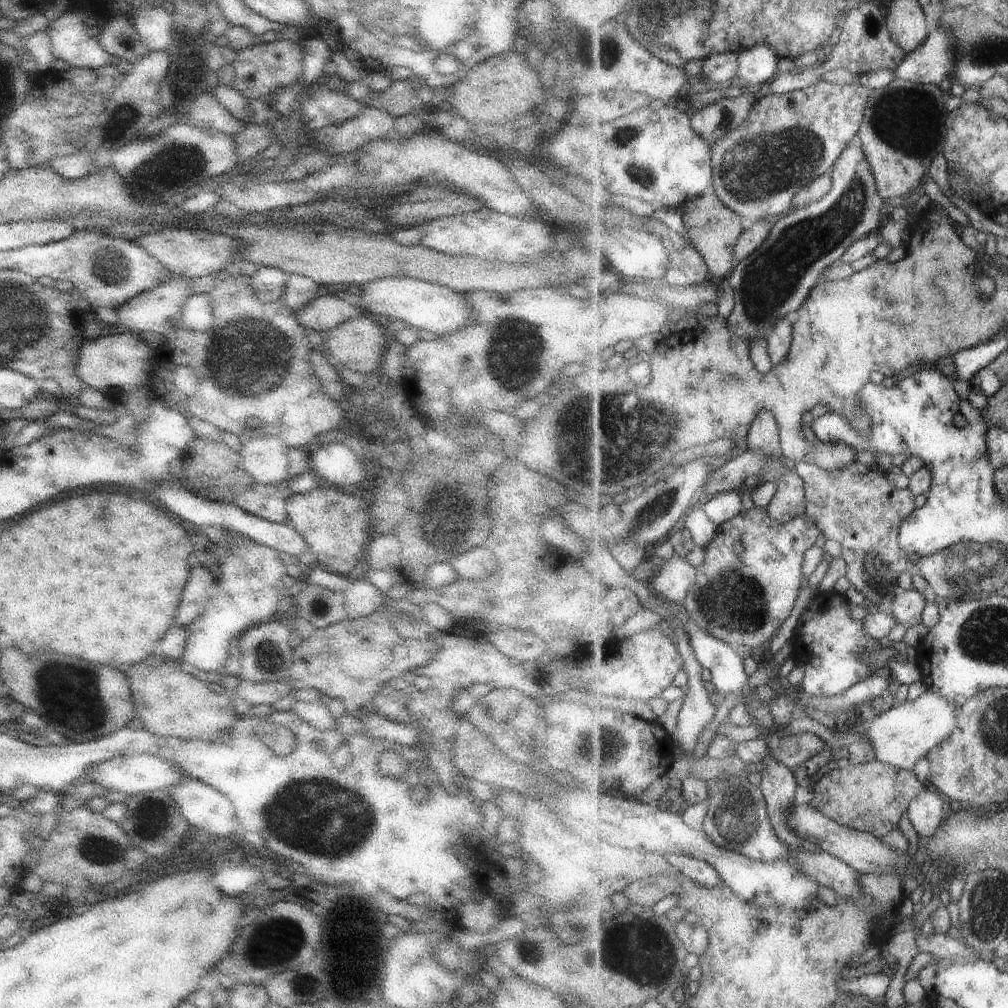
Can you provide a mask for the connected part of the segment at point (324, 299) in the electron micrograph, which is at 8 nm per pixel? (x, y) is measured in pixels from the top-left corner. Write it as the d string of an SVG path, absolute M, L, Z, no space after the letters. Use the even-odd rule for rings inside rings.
M316 296L296 312L298 323L305 330L327 334L333 327L363 312L356 304L339 300L335 296Z

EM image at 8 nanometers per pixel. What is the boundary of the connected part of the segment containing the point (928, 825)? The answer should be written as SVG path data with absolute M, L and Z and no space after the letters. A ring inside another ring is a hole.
M935 785L925 787L925 790L912 800L913 806L909 806L909 818L917 832L925 838L933 836L943 818L945 818L945 802L948 802L945 795L939 792Z

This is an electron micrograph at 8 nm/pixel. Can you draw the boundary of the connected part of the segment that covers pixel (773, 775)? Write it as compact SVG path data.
M770 754L759 763L763 770L760 787L764 791L765 800L768 803L768 813L772 828L780 836L781 842L794 851L801 853L815 853L821 850L820 846L807 837L804 837L797 829L790 825L789 814L795 806L795 792L799 788L793 770L778 763Z

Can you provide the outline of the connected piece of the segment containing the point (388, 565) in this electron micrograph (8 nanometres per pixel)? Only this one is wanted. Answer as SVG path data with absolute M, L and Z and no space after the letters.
M372 535L365 560L369 564L369 569L397 569L400 561L400 544L395 535Z

